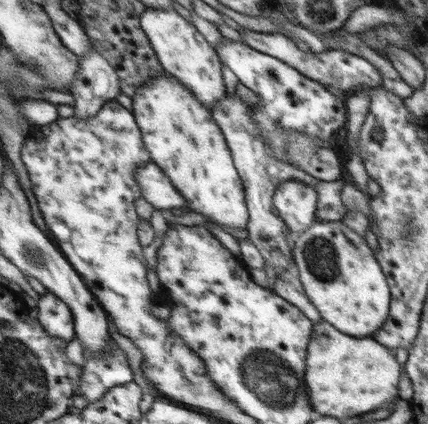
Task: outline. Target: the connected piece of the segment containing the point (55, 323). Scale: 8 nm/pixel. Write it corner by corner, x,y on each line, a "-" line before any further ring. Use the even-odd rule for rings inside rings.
48,291
37,307
41,310
39,320
49,335
68,340
69,344
76,339
76,317
67,302

